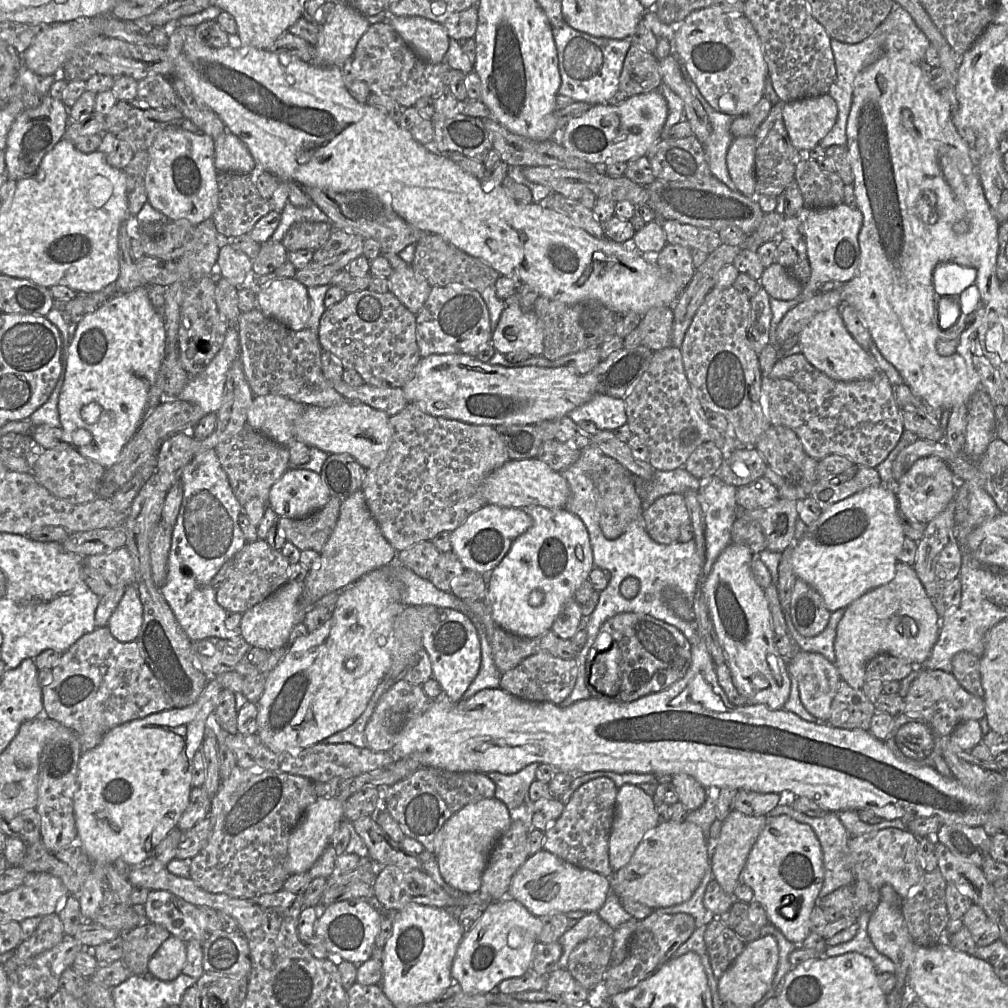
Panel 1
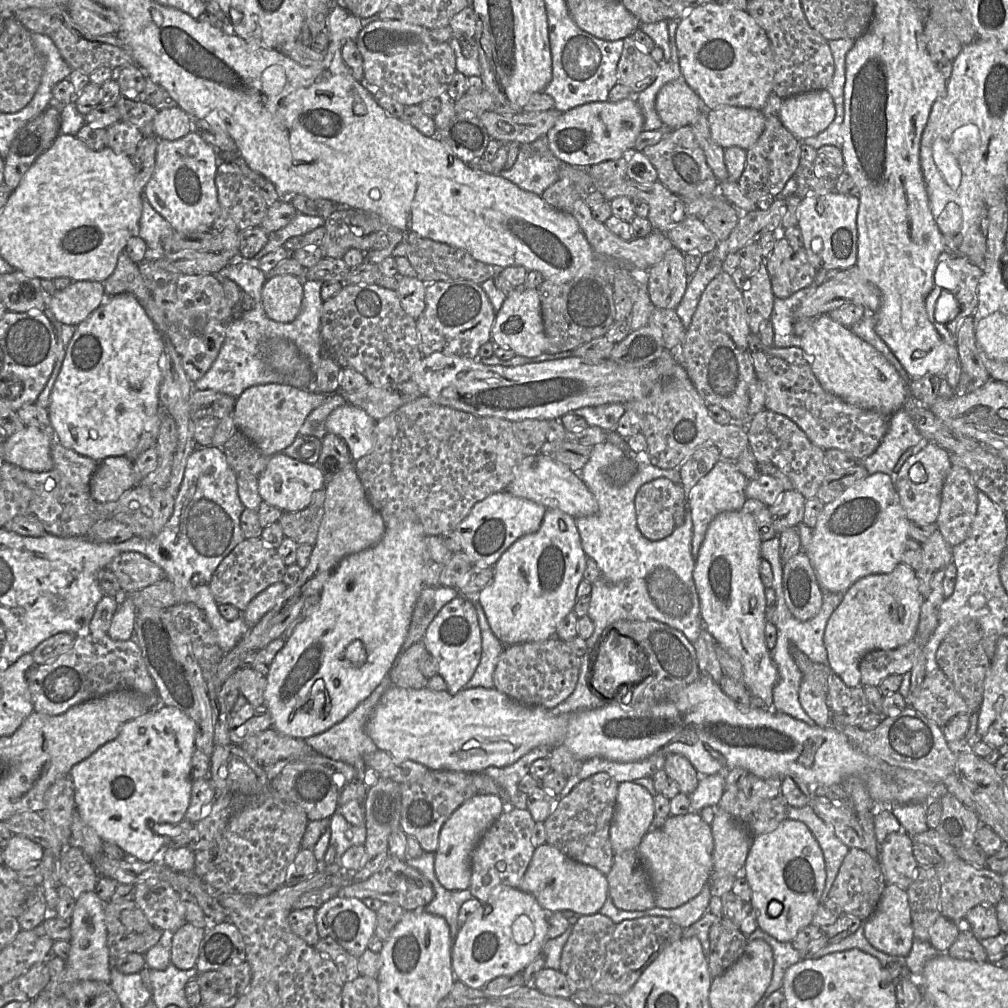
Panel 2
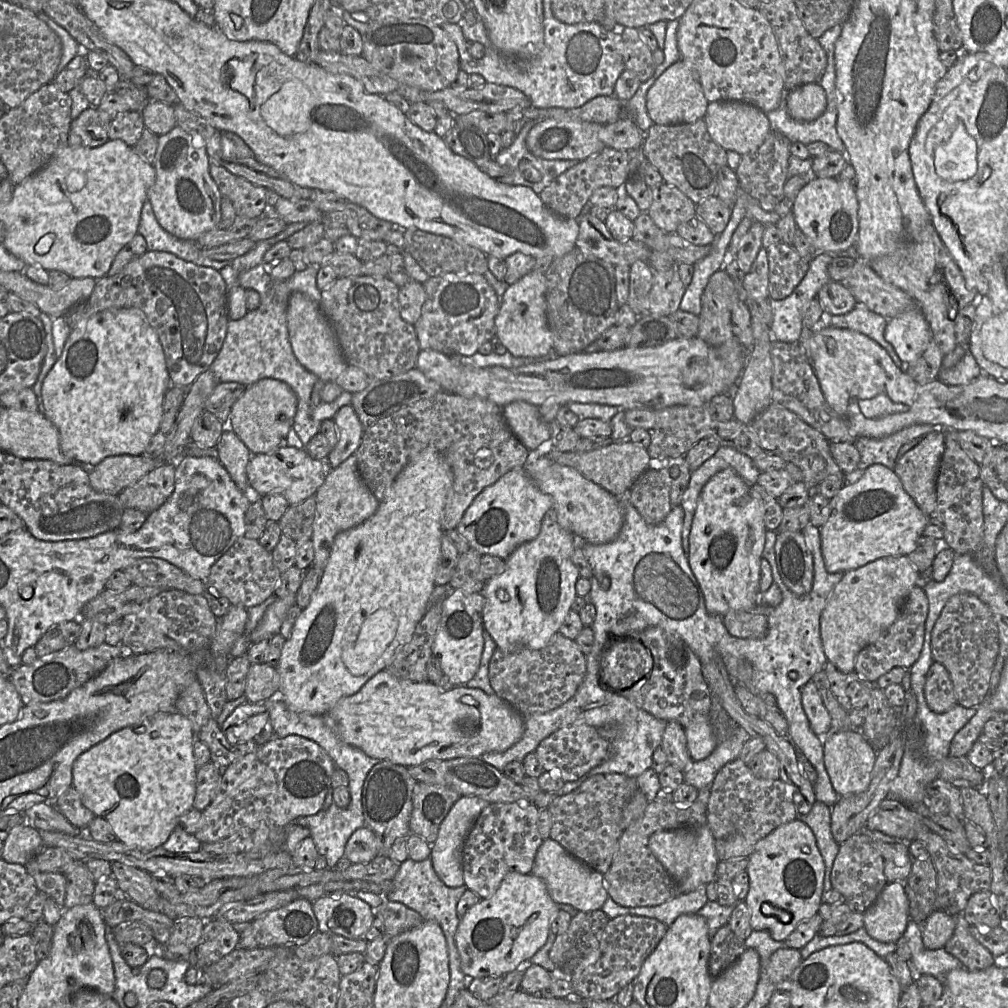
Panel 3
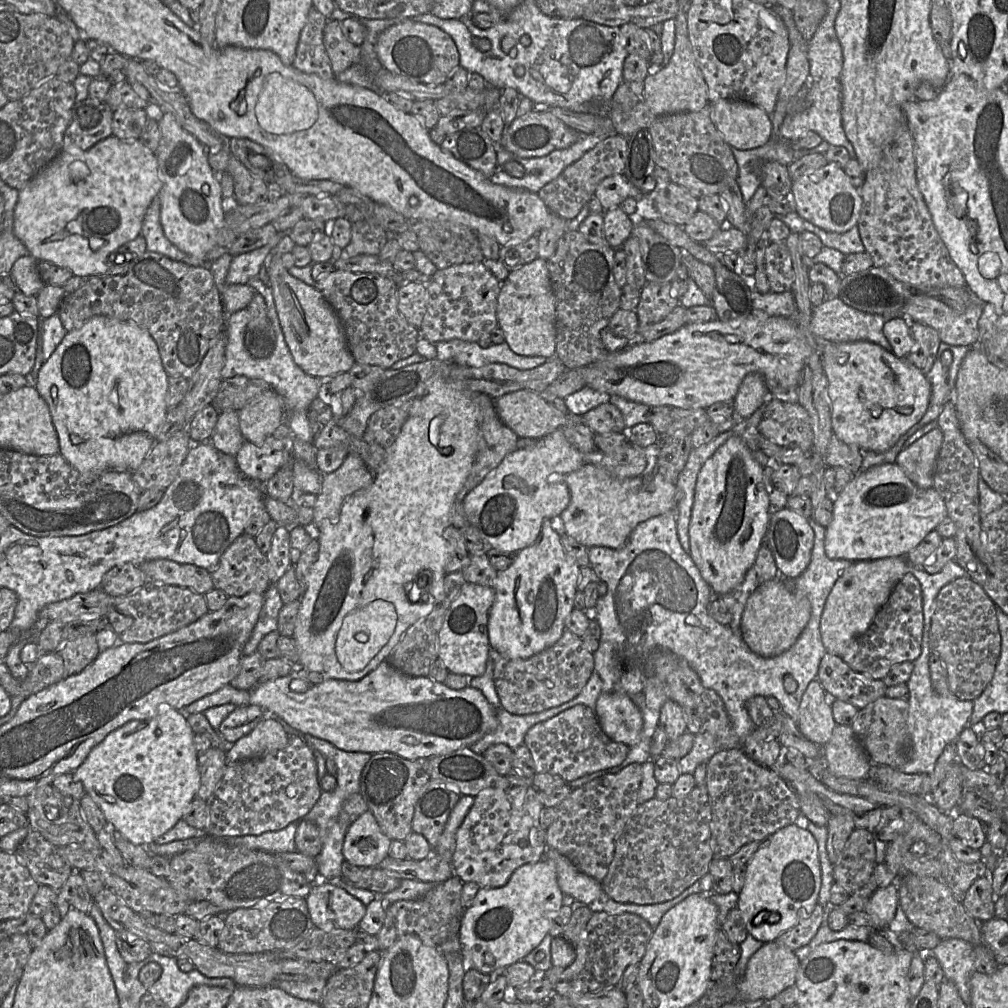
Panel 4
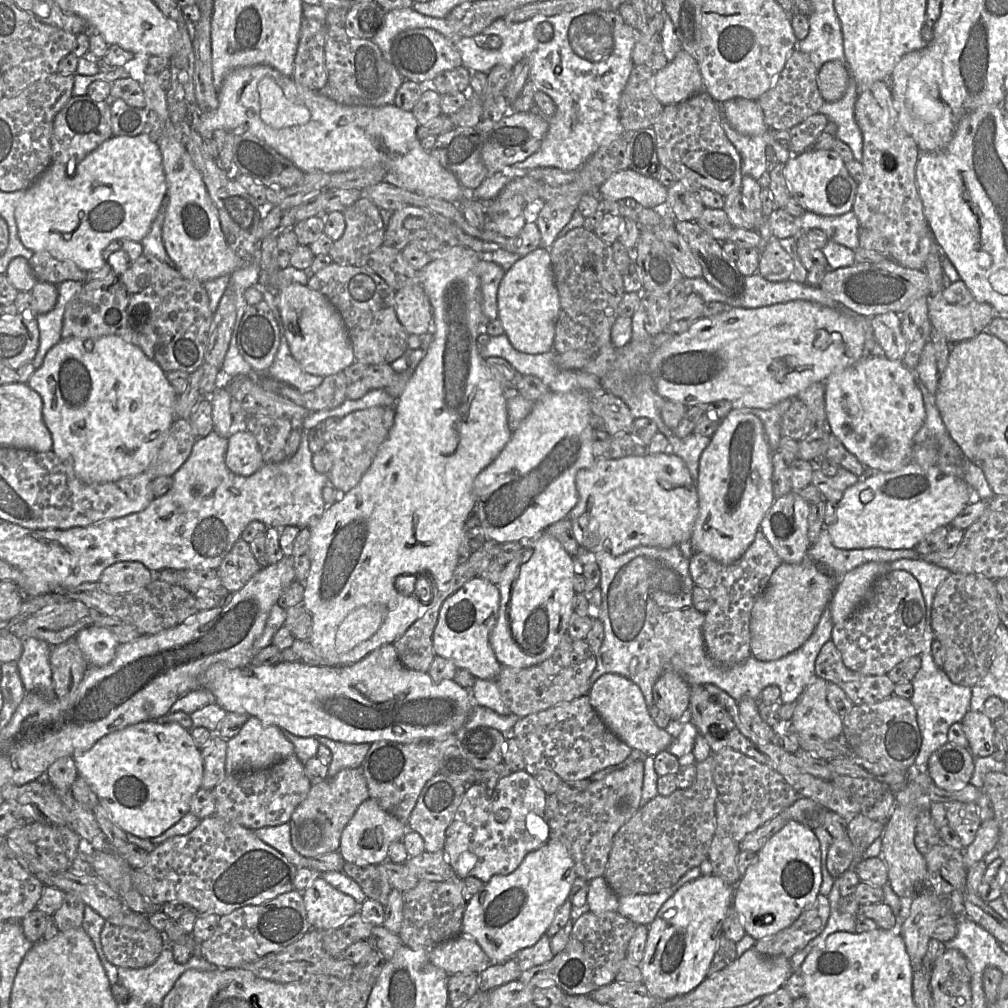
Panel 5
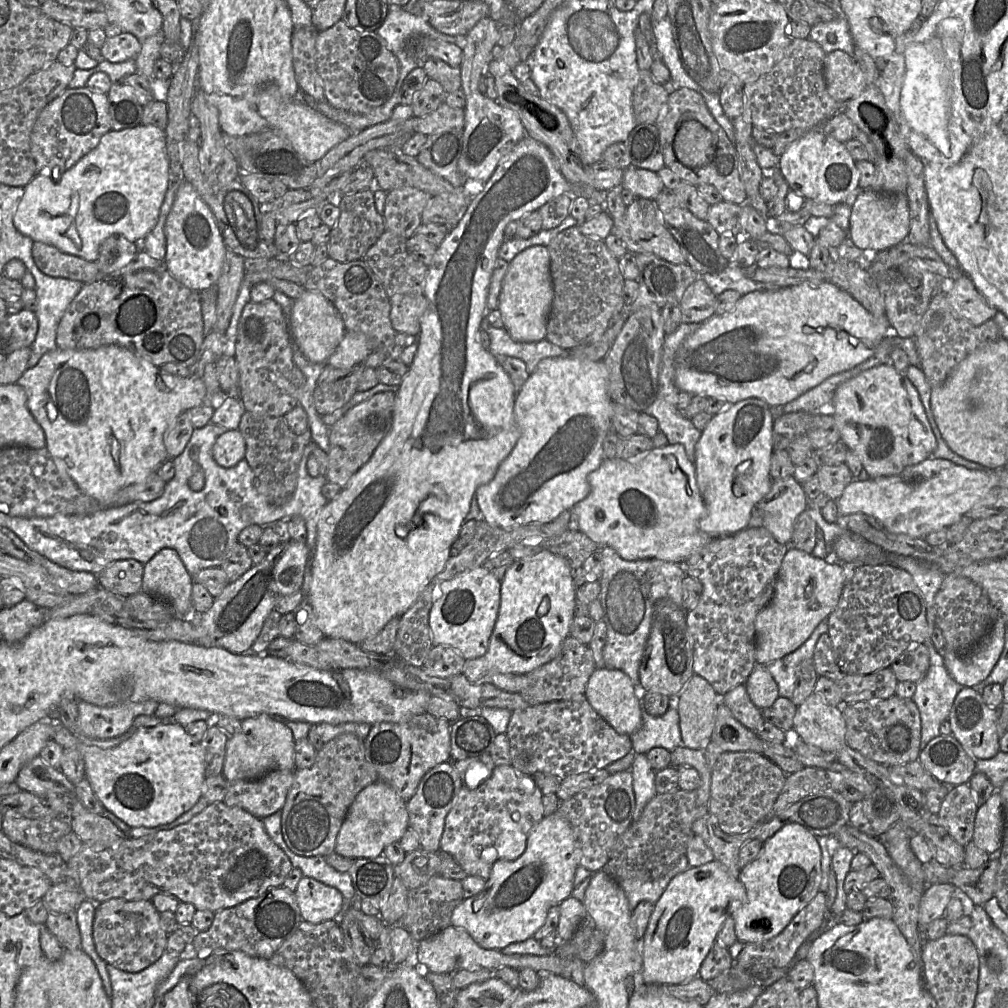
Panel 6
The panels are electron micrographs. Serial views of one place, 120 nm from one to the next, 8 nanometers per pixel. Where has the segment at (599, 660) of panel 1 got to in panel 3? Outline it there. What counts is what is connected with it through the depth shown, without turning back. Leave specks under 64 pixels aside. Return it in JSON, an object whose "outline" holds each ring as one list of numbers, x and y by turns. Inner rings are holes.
{"outline":[[614,636,604,647,600,663,600,682,611,691,624,691,647,676,652,667,651,653,638,639]]}

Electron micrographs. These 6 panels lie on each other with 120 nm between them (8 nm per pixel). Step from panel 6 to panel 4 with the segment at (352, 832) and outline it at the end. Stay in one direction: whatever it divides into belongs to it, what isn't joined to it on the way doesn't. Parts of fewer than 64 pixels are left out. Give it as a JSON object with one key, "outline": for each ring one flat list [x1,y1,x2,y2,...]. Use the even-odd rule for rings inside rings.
{"outline":[[367,810,348,828,343,856,346,861,361,868,377,867,388,856,391,843,372,812]]}

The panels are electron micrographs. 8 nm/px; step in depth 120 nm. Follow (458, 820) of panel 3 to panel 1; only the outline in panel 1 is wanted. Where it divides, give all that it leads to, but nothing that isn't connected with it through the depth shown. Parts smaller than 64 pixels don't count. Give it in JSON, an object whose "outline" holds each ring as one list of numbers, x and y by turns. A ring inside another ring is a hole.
{"outline":[[495,797,471,802,452,815,437,834,435,856,443,880,464,893,478,892,490,853,511,823,508,808]]}

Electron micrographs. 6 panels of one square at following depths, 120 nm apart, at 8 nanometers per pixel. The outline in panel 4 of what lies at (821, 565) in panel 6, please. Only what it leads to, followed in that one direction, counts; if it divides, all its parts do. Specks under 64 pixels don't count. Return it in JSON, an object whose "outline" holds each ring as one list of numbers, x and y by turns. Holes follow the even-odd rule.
{"outline":[[781,579,760,585,749,597,741,621,741,636,748,647,764,658,778,656,788,650,806,627,811,603,803,592,793,591]]}

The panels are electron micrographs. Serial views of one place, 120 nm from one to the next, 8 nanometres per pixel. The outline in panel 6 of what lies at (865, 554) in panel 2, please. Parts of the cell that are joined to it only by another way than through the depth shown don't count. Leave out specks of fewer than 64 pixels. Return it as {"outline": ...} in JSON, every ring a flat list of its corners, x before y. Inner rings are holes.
{"outline":[[930,457,916,465,906,467,900,474,869,478,860,481,853,479,841,496,835,500,840,516,864,513,875,518,889,533,906,534,912,538,924,538,931,532,949,527,957,522,974,504,997,486,997,470,974,470,950,462,947,459]]}

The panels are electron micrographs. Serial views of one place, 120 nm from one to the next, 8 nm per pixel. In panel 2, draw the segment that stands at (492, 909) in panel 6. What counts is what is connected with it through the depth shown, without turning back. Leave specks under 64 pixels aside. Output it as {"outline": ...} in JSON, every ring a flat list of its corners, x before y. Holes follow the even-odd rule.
{"outline":[[497,886,488,902,483,903,461,927,452,947,452,967,456,979,472,988,483,988,491,980,522,973,522,971,542,952,547,939,547,914,536,898,530,893,510,886]]}

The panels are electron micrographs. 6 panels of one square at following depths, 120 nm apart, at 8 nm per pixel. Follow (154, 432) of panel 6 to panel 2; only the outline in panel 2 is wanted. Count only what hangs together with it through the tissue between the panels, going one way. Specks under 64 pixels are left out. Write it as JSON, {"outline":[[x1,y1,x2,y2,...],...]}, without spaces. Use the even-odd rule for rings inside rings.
{"outline":[[133,294,107,297,99,308,76,326,67,346,47,408,55,432,54,441,97,462,107,457,126,456,132,452,146,423,161,407,159,391,163,350,161,334]]}

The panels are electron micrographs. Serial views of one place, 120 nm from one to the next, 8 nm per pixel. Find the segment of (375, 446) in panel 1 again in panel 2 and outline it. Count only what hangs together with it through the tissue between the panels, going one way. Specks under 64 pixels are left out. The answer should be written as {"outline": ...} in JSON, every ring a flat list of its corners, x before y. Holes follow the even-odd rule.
{"outline":[[350,403,337,407,327,417,325,426,328,433,344,440,354,462,374,448,376,421,360,407]]}

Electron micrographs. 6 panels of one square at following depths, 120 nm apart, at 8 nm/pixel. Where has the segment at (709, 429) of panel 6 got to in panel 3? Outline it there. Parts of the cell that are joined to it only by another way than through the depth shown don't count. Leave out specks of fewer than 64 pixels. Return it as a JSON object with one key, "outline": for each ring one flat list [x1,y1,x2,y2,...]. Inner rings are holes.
{"outline":[[732,468,724,469,710,478,698,498,689,535,689,566,704,595,707,611,723,616,730,610,752,611,758,605,760,564,765,544,766,527,762,502]]}

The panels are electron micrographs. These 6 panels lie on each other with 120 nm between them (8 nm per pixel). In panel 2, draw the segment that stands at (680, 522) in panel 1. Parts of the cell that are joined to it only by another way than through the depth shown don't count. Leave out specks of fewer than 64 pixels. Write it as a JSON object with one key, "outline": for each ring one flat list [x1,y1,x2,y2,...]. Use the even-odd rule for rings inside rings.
{"outline":[[660,477,640,487,634,503,640,532,651,541,659,541,676,528,674,513,679,505,686,506,686,494,681,484]]}

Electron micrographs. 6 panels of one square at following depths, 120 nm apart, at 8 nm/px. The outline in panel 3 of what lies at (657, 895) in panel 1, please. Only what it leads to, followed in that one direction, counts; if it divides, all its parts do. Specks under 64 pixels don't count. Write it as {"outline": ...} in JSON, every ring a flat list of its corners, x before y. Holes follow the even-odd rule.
{"outline":[[707,824,655,832,650,836,648,845,673,879,678,894,694,891,702,884,716,881,719,859,716,854,714,837]]}

